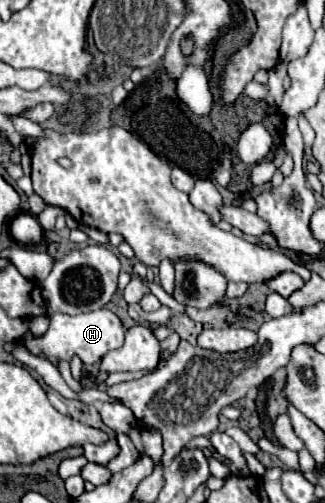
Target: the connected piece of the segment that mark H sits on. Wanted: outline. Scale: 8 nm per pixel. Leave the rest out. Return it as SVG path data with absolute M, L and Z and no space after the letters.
M107 308L95 310L95 312L83 312L79 316L69 314L51 314L51 322L45 334L33 336L33 332L25 332L21 336L21 344L35 356L49 360L53 366L57 366L59 360L69 362L73 356L79 356L83 364L95 364L99 362L109 350L115 350L123 344L125 328L121 320Z

